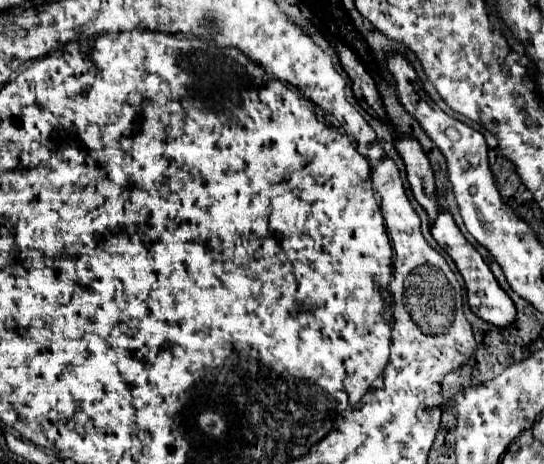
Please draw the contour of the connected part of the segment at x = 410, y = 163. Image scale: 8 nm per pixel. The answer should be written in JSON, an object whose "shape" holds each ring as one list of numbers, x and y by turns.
{"shape":[[411,136,397,138,397,152,401,154,407,166,407,178,409,178,413,196,423,206,423,210,429,214,429,224,433,224,439,214,439,204,437,204,437,190,435,190,431,164,425,152,421,150,419,142]]}

